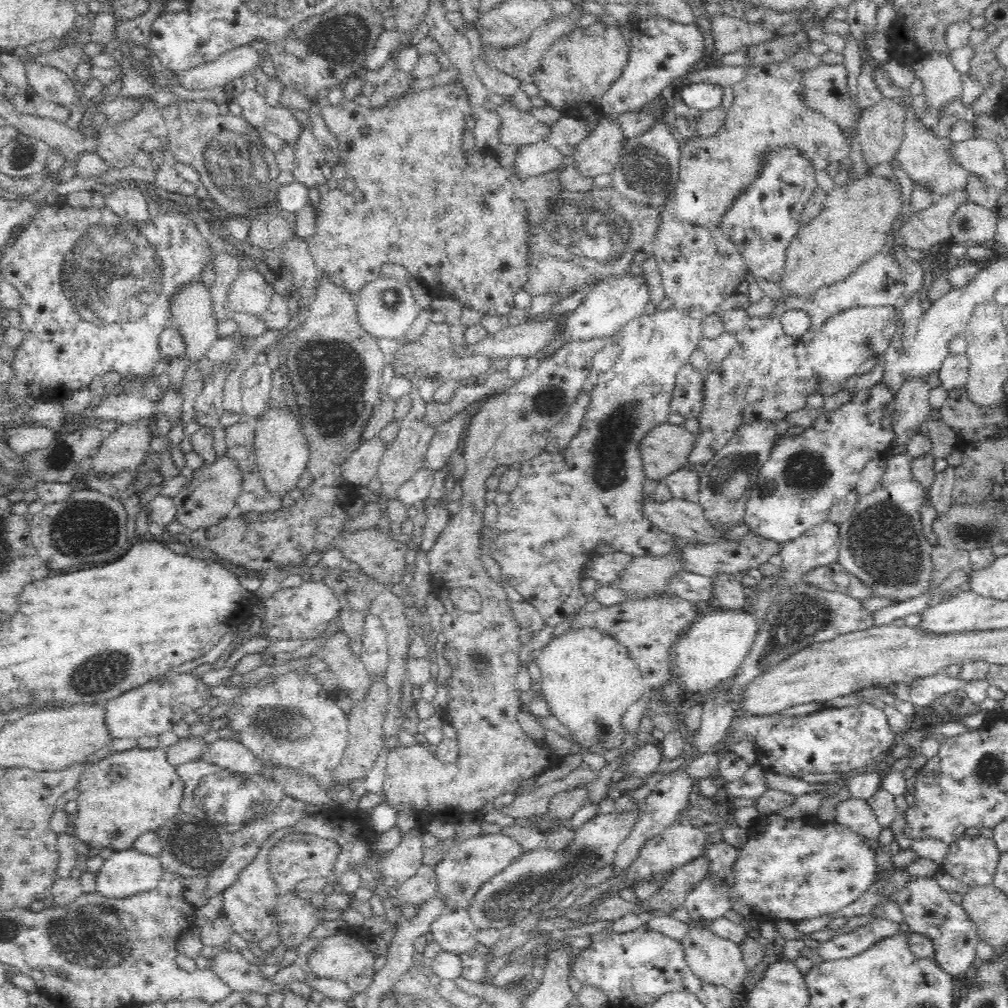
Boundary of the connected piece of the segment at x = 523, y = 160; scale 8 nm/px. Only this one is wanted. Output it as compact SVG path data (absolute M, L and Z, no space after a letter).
M542 141L519 147L514 170L524 177L536 176L562 169L566 163L567 158L558 147Z

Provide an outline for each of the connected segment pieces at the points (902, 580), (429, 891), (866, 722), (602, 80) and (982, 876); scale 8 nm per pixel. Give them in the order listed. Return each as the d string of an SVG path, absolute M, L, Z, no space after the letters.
M902 449L885 457L886 470L874 490L858 500L850 518L839 526L840 550L836 563L848 574L856 577L862 587L870 590L874 598L882 598L890 605L898 605L925 594L934 582L932 547L922 533L919 507L923 504L925 488L911 475L912 460Z
M422 862L416 872L404 882L398 883L396 903L408 902L418 906L426 897L432 896L438 889L438 875L436 865Z
M864 703L859 706L822 707L822 710L808 714L734 715L724 738L712 743L707 752L717 754L730 751L732 746L748 742L756 752L755 764L764 772L801 779L806 774L847 773L866 766L871 759L890 751L899 737L884 709Z
M598 20L592 25L584 26L584 28L576 27L550 46L546 55L539 62L535 84L540 88L540 96L557 110L560 109L563 117L570 116L570 118L582 119L583 122L594 128L600 122L600 118L604 117L599 99L608 92L614 82L622 77L629 64L629 56L630 49L626 46L619 26L616 23L610 24L610 22Z
M964 834L949 844L938 870L969 887L986 886L994 880L999 854L994 838Z

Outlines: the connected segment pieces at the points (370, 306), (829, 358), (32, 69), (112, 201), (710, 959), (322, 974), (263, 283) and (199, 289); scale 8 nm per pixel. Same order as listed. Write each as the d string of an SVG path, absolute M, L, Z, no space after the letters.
M379 274L375 279L367 282L358 296L353 298L357 308L360 323L366 331L378 338L402 339L406 337L408 330L418 316L418 306L412 295L412 288L408 280L398 275L388 277L387 274Z
M893 306L854 307L833 314L808 344L808 358L812 362L814 374L822 380L842 385L856 373L860 364L886 350L889 341L893 339L899 315Z
M27 64L26 76L29 84L49 102L75 104L76 86L70 76L52 66Z
M119 186L118 190L110 192L106 196L105 207L130 220L145 221L150 216L148 202L136 186L134 188Z
M694 926L689 927L688 932L680 941L687 968L702 983L725 986L732 992L742 987L744 976L748 970L745 967L738 944L718 936L708 927L698 928Z
M363 925L346 926L342 928L338 935L323 938L319 946L309 954L308 963L313 976L326 979L338 979L348 983L355 992L364 992L374 980L376 971L374 970L375 957L365 946L364 938L371 939L372 934L367 934Z
M263 269L242 270L228 299L232 310L260 315L269 307L274 293L271 277Z
M194 282L172 300L172 322L182 329L189 348L185 360L205 357L210 346L218 339L217 324L212 316L209 289Z

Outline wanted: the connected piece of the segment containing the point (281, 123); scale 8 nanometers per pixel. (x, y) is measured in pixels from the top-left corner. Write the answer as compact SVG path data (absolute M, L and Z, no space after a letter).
M282 105L268 107L265 130L268 134L282 138L285 144L288 141L297 141L304 132L292 109Z

